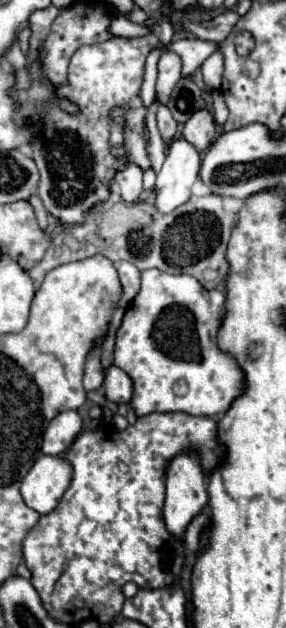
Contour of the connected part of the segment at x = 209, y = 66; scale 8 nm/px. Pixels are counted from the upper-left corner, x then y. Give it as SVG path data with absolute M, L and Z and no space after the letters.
M217 49L213 55L209 55L205 59L205 63L201 65L203 69L203 79L209 91L215 91L221 87L221 77L223 77L223 53Z

